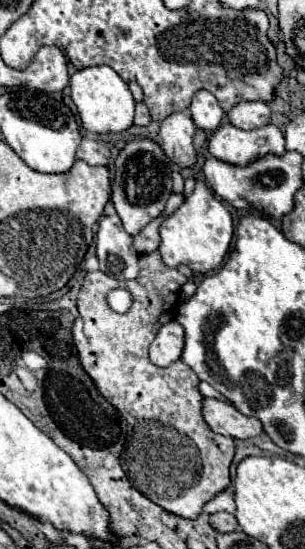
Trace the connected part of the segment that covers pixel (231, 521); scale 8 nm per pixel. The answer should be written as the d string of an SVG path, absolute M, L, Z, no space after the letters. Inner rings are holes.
M213 513L209 521L221 533L229 533L229 531L237 529L237 519L231 513Z

